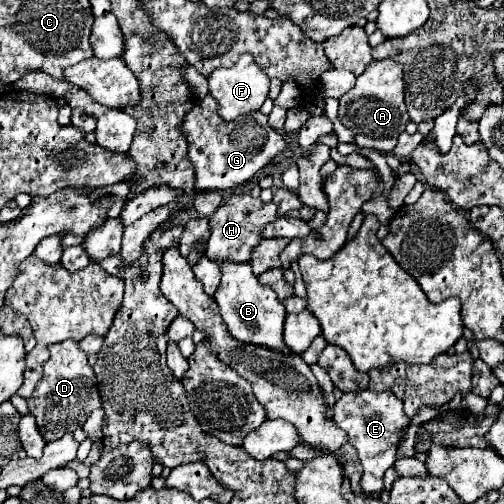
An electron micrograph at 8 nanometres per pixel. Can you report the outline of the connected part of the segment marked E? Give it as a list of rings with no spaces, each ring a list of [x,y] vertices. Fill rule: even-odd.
[[[364,390],[360,394],[342,394],[342,398],[334,406],[334,422],[338,428],[348,432],[348,438],[358,450],[360,462],[364,466],[364,476],[360,480],[360,488],[364,494],[378,494],[384,488],[384,472],[396,462],[398,444],[406,434],[410,418],[404,414],[402,400],[392,392],[374,392]]]

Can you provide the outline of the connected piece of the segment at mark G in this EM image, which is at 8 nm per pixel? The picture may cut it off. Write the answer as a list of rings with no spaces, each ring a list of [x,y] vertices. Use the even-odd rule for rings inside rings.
[[[214,98],[198,100],[192,112],[188,112],[182,130],[190,144],[188,156],[196,168],[196,192],[232,190],[248,182],[260,168],[264,168],[286,148],[284,136],[268,126],[268,116],[262,112],[252,112],[240,120],[224,122],[218,114],[218,102]]]

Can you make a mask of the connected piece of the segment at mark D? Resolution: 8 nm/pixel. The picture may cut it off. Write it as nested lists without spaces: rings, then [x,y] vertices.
[[[64,340],[50,346],[50,358],[44,364],[44,376],[36,386],[32,400],[28,400],[28,408],[30,414],[34,414],[42,436],[64,436],[74,432],[86,422],[92,410],[100,408],[96,376],[86,354],[78,348],[78,342]]]

